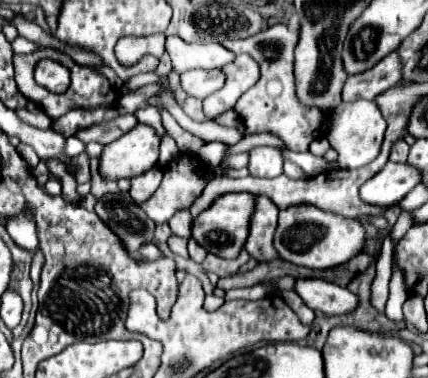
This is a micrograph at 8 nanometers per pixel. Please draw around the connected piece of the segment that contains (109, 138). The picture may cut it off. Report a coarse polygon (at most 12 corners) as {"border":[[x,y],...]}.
{"border":[[133,115],[79,131],[83,143],[113,143],[137,125]]}

